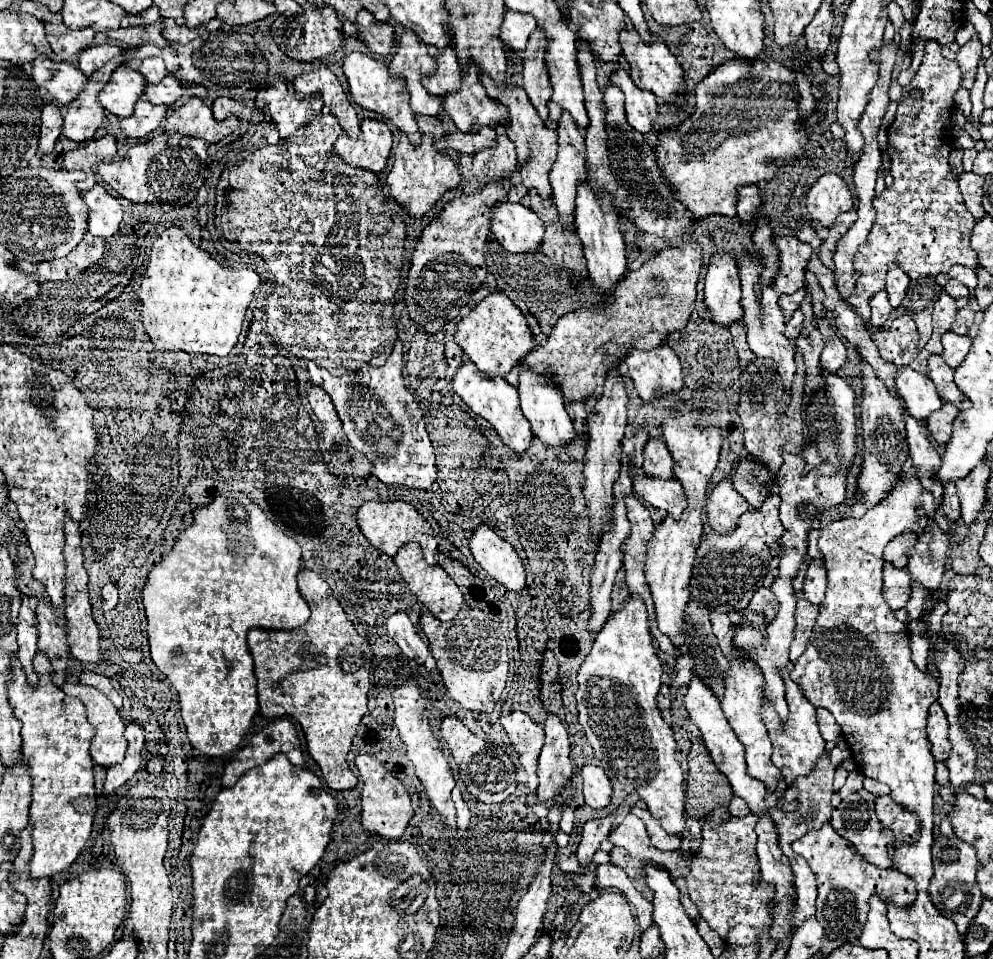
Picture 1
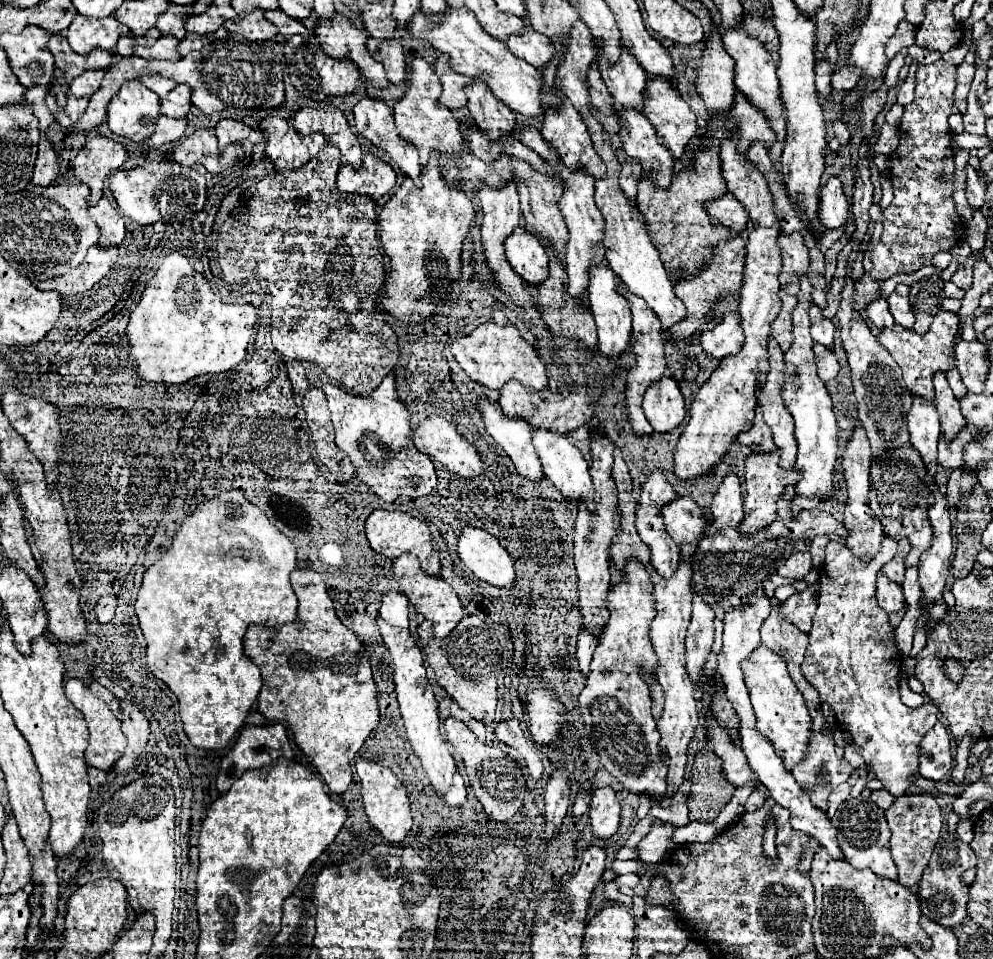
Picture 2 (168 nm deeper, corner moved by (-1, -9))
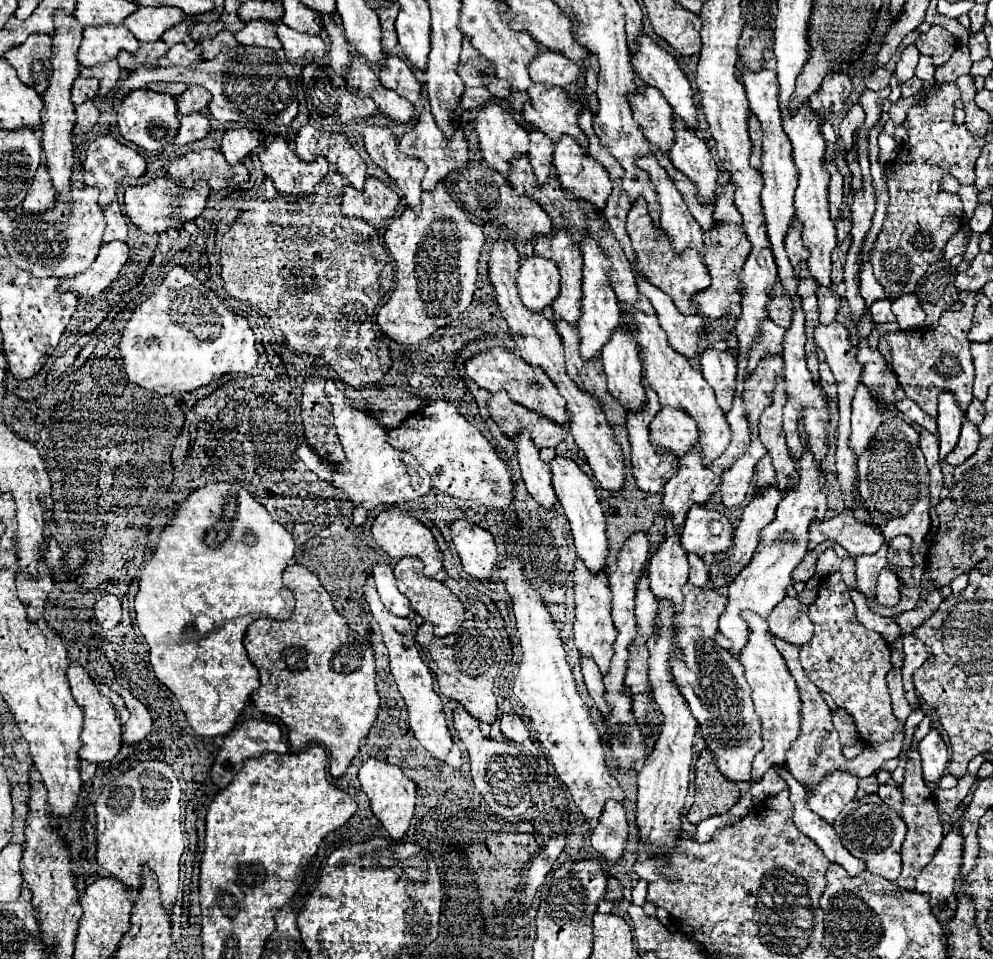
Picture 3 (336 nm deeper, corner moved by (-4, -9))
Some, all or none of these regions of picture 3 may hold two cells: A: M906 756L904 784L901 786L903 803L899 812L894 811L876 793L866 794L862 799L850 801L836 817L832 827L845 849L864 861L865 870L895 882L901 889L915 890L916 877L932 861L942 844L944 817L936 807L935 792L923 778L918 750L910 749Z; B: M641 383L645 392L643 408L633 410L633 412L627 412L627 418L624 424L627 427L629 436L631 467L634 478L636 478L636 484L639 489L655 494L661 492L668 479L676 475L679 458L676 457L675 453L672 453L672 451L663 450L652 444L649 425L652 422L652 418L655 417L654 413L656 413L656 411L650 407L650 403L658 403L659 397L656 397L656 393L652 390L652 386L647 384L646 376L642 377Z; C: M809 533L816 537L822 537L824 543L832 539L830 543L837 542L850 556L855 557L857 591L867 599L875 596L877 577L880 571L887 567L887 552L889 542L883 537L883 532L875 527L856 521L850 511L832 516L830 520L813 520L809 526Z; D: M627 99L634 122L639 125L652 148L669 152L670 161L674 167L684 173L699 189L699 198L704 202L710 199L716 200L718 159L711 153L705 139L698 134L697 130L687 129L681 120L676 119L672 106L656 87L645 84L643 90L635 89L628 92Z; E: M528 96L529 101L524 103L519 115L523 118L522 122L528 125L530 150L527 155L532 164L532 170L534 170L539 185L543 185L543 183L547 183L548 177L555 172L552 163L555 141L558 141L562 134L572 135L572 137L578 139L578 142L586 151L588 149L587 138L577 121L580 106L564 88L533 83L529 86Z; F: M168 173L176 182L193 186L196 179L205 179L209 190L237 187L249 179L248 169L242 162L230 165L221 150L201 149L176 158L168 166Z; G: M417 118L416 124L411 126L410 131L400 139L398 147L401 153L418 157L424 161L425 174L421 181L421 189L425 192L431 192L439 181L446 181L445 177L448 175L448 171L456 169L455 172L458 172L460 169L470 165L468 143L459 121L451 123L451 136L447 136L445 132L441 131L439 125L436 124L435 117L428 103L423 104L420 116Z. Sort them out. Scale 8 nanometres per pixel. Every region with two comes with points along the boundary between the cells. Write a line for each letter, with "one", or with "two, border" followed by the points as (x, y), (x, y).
A: two, border (899, 812), (906, 832), (900, 847), (902, 866), (895, 881)
B: one
C: two, border (884, 539), (873, 553), (863, 553), (854, 556)
D: two, border (675, 118), (672, 121), (674, 136), (669, 151)
E: two, border (528, 127), (536, 128), (554, 142)
F: one
G: one

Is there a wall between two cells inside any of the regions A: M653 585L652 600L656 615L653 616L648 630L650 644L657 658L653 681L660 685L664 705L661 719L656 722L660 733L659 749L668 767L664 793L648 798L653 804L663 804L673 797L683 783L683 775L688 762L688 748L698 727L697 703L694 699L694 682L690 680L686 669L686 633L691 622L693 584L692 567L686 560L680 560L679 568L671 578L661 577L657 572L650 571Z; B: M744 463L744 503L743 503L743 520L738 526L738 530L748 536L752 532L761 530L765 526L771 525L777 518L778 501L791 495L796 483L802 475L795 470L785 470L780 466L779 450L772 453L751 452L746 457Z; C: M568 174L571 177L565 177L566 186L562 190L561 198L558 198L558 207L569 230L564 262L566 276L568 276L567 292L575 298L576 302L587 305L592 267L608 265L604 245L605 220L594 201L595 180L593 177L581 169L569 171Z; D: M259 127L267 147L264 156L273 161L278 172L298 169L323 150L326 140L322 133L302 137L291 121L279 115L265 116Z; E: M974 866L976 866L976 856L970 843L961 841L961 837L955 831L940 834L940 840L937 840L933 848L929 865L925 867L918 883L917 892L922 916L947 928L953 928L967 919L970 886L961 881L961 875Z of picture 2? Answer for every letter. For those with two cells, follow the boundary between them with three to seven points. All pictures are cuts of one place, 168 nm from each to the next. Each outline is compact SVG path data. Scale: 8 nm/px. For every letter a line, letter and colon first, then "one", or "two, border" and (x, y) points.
A: one
B: one
C: one
D: one
E: one

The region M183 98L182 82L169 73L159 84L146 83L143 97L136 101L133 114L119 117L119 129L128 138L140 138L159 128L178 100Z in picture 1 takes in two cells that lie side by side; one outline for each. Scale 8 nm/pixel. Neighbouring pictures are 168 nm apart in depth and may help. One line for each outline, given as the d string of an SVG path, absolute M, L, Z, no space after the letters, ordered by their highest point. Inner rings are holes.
M169 73L159 84L146 83L142 98L151 104L172 108L178 100L183 98L182 82Z
M141 98L136 101L131 116L119 117L119 129L128 138L143 139L153 130L157 131L170 110L166 105L154 105Z

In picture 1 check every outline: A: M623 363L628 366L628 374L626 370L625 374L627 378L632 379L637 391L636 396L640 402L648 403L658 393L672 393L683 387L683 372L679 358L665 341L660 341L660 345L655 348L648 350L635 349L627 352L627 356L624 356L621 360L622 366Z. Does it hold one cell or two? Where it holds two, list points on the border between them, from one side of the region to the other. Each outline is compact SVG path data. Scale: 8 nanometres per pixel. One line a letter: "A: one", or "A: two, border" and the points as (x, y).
A: one

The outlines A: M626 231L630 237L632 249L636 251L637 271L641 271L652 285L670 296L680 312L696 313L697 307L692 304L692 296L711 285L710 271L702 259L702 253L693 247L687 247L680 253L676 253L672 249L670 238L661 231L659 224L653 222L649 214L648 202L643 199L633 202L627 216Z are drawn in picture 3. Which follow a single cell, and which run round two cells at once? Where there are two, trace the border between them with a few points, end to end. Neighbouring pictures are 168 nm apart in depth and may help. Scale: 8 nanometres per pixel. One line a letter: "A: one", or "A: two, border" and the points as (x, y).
A: one

